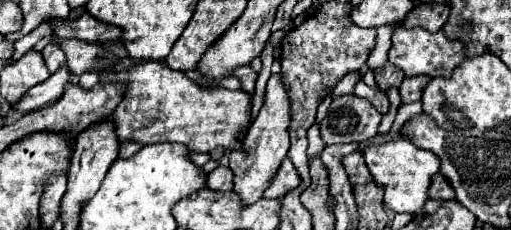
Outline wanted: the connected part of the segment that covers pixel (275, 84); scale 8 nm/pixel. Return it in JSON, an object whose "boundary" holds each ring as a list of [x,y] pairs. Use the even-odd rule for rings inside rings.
{"boundary":[[[273,74],[267,82],[267,94],[265,94],[265,104],[251,124],[247,138],[245,138],[245,150],[243,152],[231,152],[229,154],[229,168],[233,172],[233,192],[239,194],[241,202],[253,204],[263,196],[263,190],[269,186],[273,174],[281,166],[283,158],[289,152],[289,96],[285,86],[281,84],[281,76]]]}

